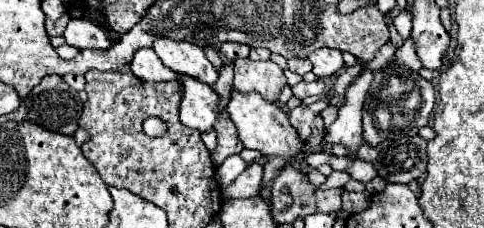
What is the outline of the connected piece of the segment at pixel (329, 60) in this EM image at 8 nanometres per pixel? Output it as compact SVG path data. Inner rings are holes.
M321 48L309 56L313 62L313 74L317 78L327 78L333 76L343 68L343 54L333 48Z

